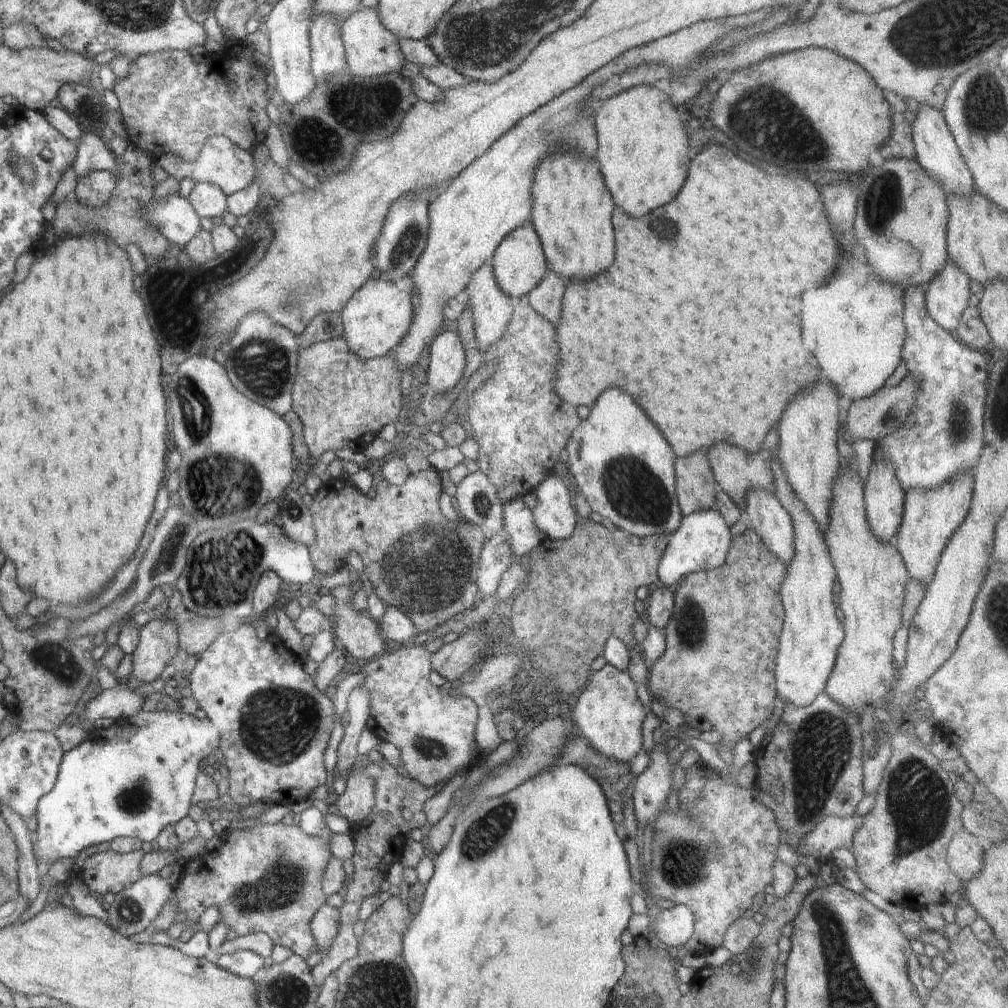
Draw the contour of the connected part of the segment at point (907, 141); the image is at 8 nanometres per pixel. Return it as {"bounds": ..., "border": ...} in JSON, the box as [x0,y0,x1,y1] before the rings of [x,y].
{"bounds":[878,110,914,160],"border":[[[893,110],[893,128],[890,132],[890,138],[878,148],[880,156],[884,160],[902,156],[913,160],[914,157],[914,136],[912,134],[911,124],[904,118],[904,114]]]}

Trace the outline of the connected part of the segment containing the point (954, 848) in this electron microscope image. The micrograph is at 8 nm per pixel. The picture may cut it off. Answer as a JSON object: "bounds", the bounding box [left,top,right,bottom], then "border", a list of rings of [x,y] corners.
{"bounds":[946,828,984,884],"border":[[[966,828],[958,830],[947,846],[946,858],[950,870],[960,878],[963,884],[978,876],[982,870],[984,847]]]}

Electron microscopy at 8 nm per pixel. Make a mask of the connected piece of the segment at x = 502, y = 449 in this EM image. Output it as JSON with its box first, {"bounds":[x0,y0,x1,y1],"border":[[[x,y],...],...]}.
{"bounds":[465,298,583,504],"border":[[[520,298],[515,301],[512,318],[510,318],[510,322],[508,322],[508,326],[506,326],[506,332],[504,332],[502,340],[494,344],[494,346],[490,346],[490,348],[483,353],[486,365],[491,363],[494,367],[494,372],[489,375],[485,384],[470,394],[468,400],[466,400],[465,419],[470,422],[470,426],[472,426],[469,436],[470,438],[474,438],[479,447],[479,458],[475,462],[478,465],[479,471],[482,472],[482,474],[486,474],[488,480],[491,480],[492,484],[494,484],[494,488],[496,488],[498,498],[500,498],[502,504],[506,504],[506,502],[510,502],[510,500],[514,500],[514,498],[524,498],[528,492],[532,492],[535,488],[538,488],[538,485],[550,474],[549,471],[559,465],[558,462],[560,461],[561,451],[566,448],[566,443],[569,441],[572,431],[576,430],[583,421],[578,416],[578,413],[576,413],[576,407],[573,404],[564,402],[556,392],[554,392],[554,386],[552,386],[552,384],[554,384],[554,378],[556,378],[556,366],[558,366],[558,362],[560,362],[560,360],[558,360],[558,344],[556,344],[556,330],[554,330],[554,328],[555,325],[548,322],[544,316],[540,316],[540,314],[534,312],[534,308],[530,306],[526,298]]]}

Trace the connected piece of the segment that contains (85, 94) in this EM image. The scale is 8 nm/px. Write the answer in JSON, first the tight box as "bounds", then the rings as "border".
{"bounds":[58,82,126,137],"border":[[[85,82],[65,84],[60,90],[58,100],[83,132],[101,135],[104,130],[112,130],[116,136],[126,137],[126,125],[122,115],[108,108],[103,90],[97,84]]]}

